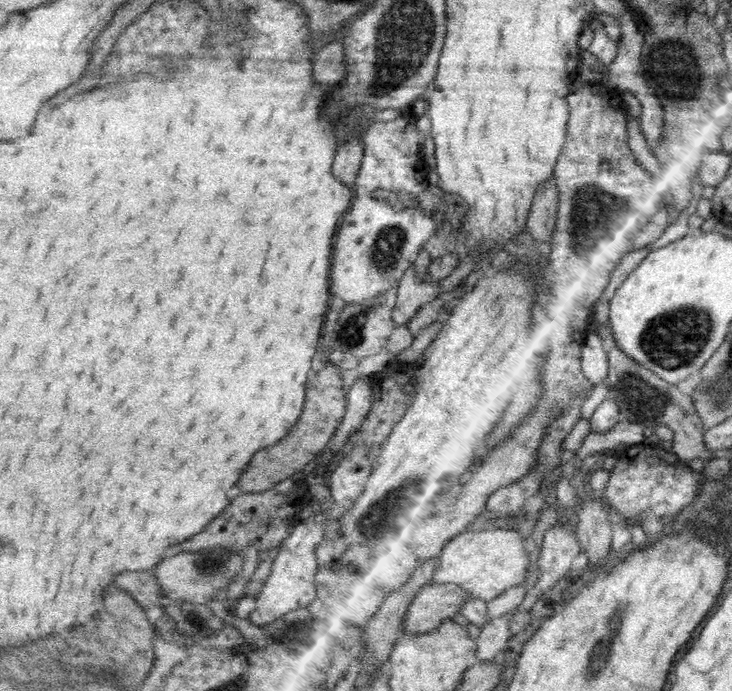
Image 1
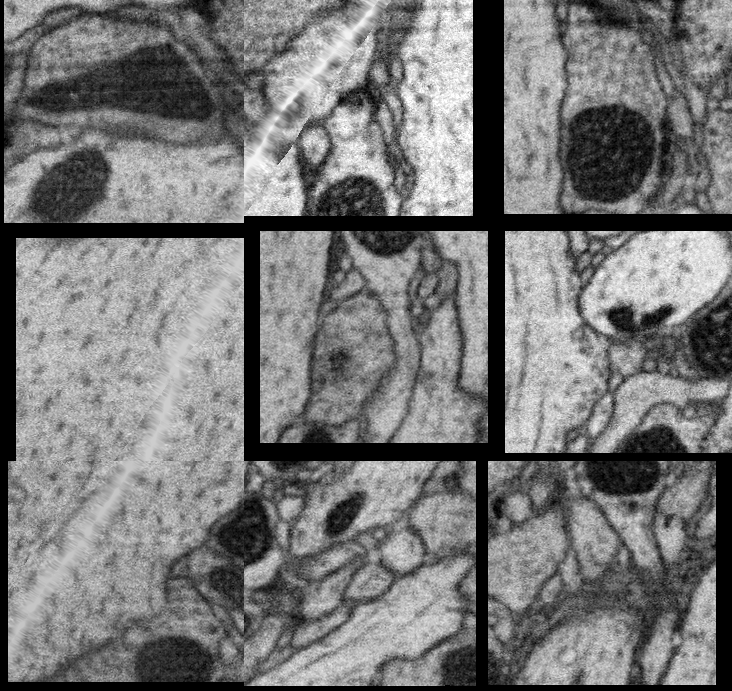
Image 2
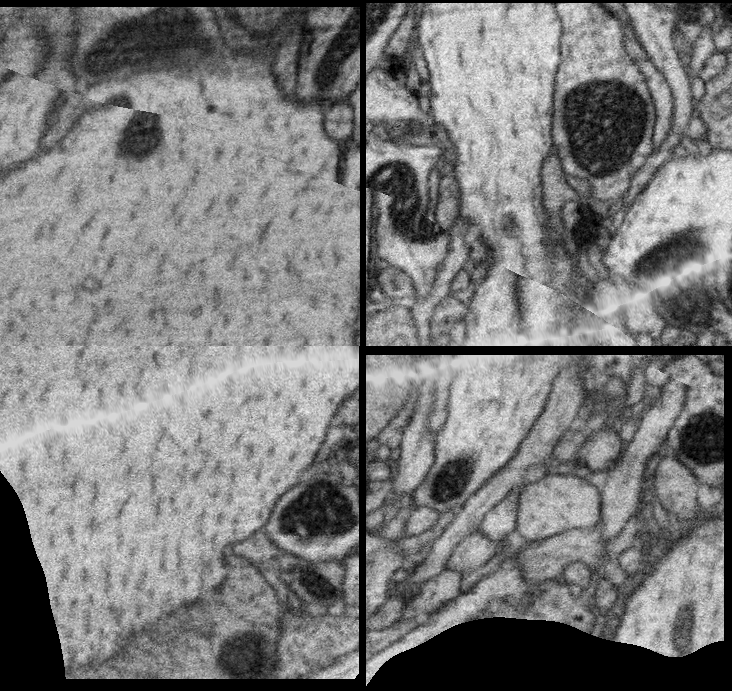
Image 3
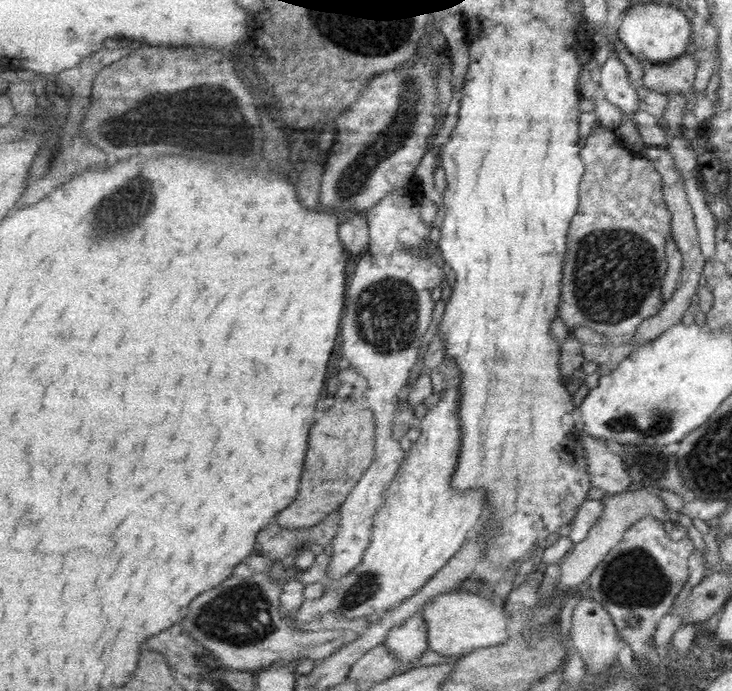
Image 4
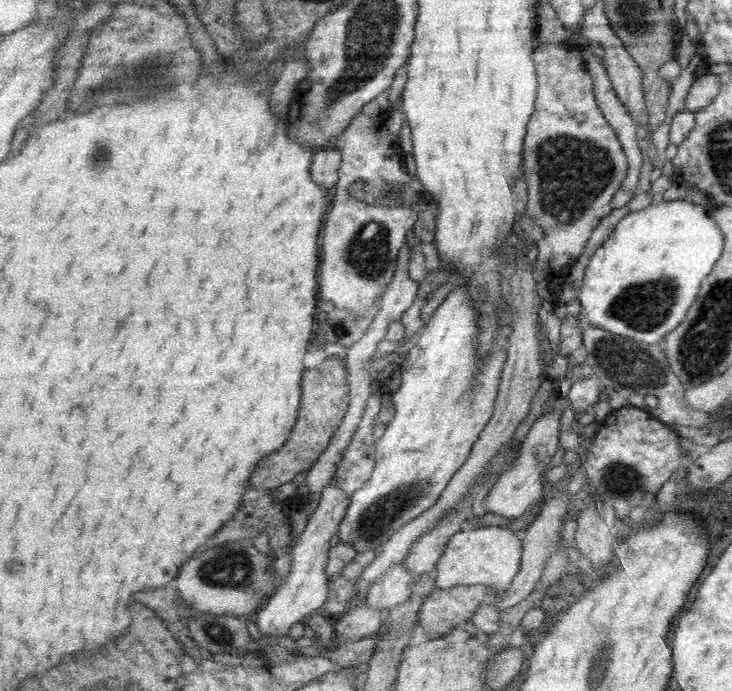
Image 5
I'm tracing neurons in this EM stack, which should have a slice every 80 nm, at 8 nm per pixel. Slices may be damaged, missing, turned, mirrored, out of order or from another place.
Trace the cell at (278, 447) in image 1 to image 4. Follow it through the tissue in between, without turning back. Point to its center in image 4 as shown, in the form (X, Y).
(344, 442)

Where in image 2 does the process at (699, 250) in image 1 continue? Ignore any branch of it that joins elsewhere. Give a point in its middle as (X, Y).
(661, 276)

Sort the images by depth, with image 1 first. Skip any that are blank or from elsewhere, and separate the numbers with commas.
1, 5, 3, 4, 2

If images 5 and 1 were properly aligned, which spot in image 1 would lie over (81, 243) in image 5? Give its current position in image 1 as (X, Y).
(96, 228)

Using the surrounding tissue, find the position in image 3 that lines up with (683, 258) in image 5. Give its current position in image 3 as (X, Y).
(719, 199)

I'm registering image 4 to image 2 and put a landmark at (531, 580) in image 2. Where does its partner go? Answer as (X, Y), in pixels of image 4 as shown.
(533, 687)

